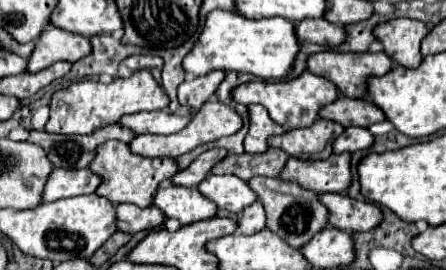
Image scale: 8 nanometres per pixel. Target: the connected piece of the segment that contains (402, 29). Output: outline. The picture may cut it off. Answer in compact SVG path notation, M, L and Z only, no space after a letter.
M394 18L376 26L374 36L384 44L384 52L406 68L418 68L422 64L420 42L430 30L420 20Z

